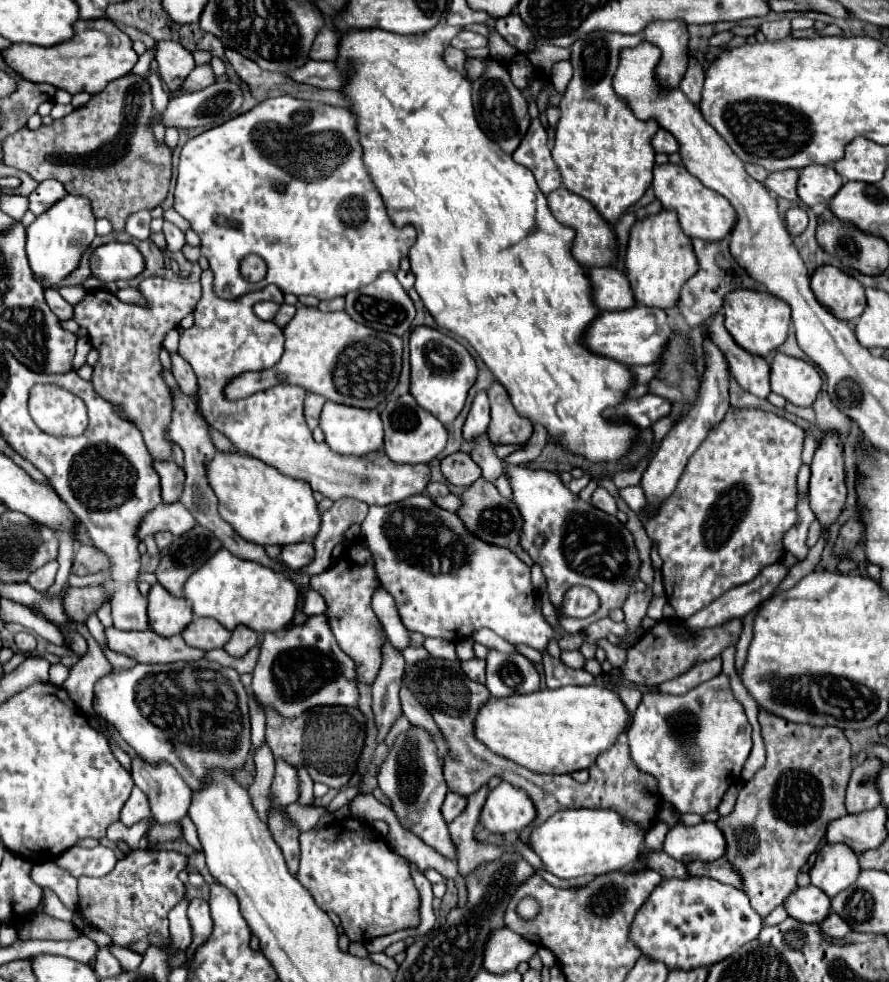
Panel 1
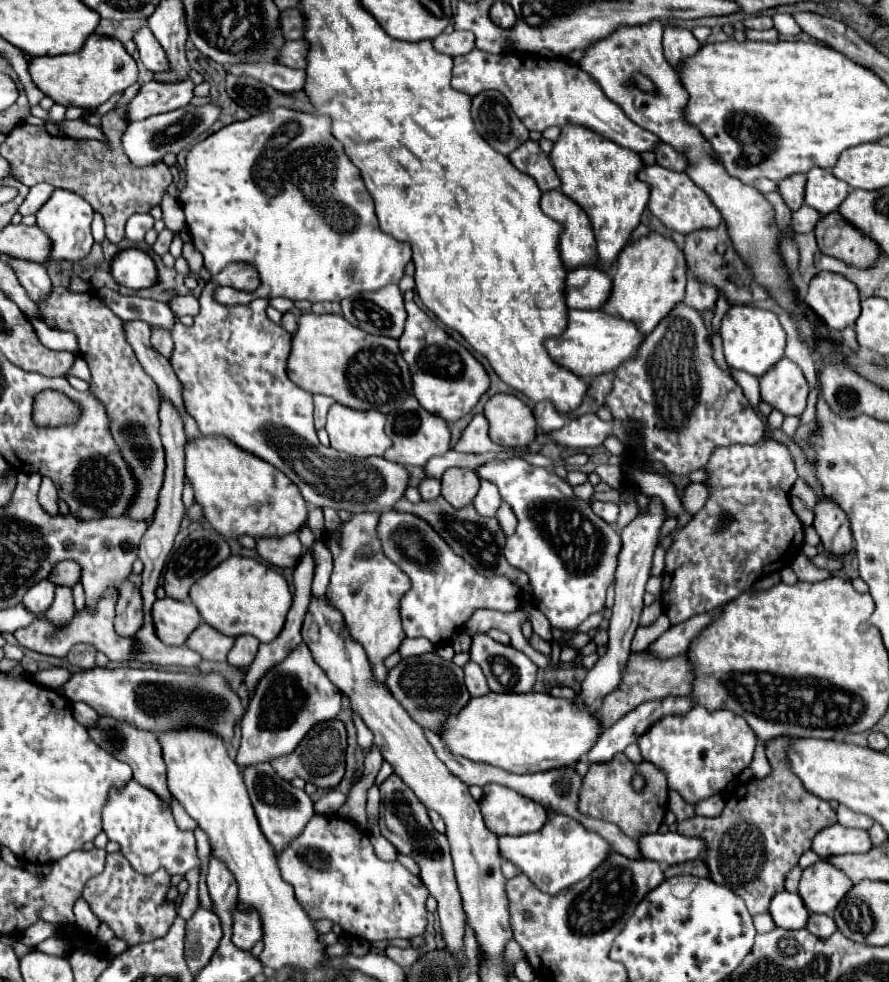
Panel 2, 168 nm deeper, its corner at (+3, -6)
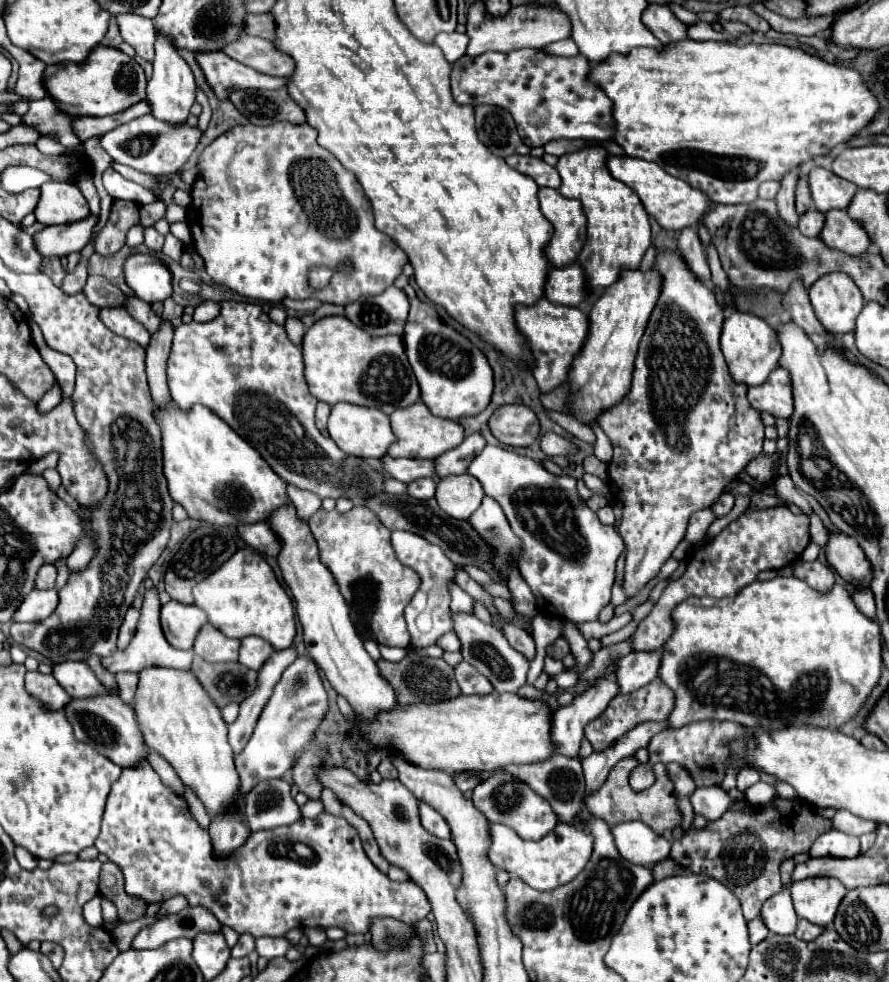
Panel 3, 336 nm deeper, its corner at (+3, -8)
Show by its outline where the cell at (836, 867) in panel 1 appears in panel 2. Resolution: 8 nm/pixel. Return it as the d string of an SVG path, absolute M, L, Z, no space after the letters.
M818 859L812 867L804 869L798 893L808 911L830 915L850 887L852 881L842 869L836 869L828 859Z

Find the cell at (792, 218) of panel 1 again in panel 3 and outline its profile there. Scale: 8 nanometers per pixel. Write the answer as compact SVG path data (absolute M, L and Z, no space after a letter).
M810 209L810 211L806 211L806 213L800 217L798 229L800 229L804 235L808 235L808 237L818 237L820 231L822 231L822 227L824 227L824 221L826 221L824 213L820 213L820 211L816 211L816 209Z

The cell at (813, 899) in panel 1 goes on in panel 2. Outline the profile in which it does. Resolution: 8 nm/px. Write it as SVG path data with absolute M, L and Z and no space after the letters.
M782 891L772 899L770 915L774 923L782 929L800 929L808 923L808 909L798 893Z

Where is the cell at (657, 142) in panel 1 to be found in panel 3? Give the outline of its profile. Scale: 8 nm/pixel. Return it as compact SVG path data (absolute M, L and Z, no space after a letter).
M516 49L510 53L484 53L478 57L460 57L452 65L450 85L452 97L458 105L496 105L506 109L514 121L522 143L528 147L544 147L552 139L586 139L586 141L608 141L614 135L614 119L610 115L612 101L600 87L588 83L590 63L584 55L558 57L540 49Z

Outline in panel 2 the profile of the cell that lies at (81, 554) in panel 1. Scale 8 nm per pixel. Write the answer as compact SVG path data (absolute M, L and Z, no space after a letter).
M66 559L66 561L60 561L52 573L48 575L48 579L56 585L66 585L66 587L72 587L76 585L80 579L82 579L82 569L80 565L76 565L76 561L72 559Z

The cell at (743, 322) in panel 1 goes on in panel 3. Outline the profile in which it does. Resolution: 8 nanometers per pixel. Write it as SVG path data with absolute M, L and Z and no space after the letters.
M734 311L730 317L724 321L722 329L722 353L726 357L730 375L736 383L744 383L748 387L764 383L768 379L770 371L778 367L778 359L782 355L782 347L778 343L776 331L760 317L752 313L740 313Z

